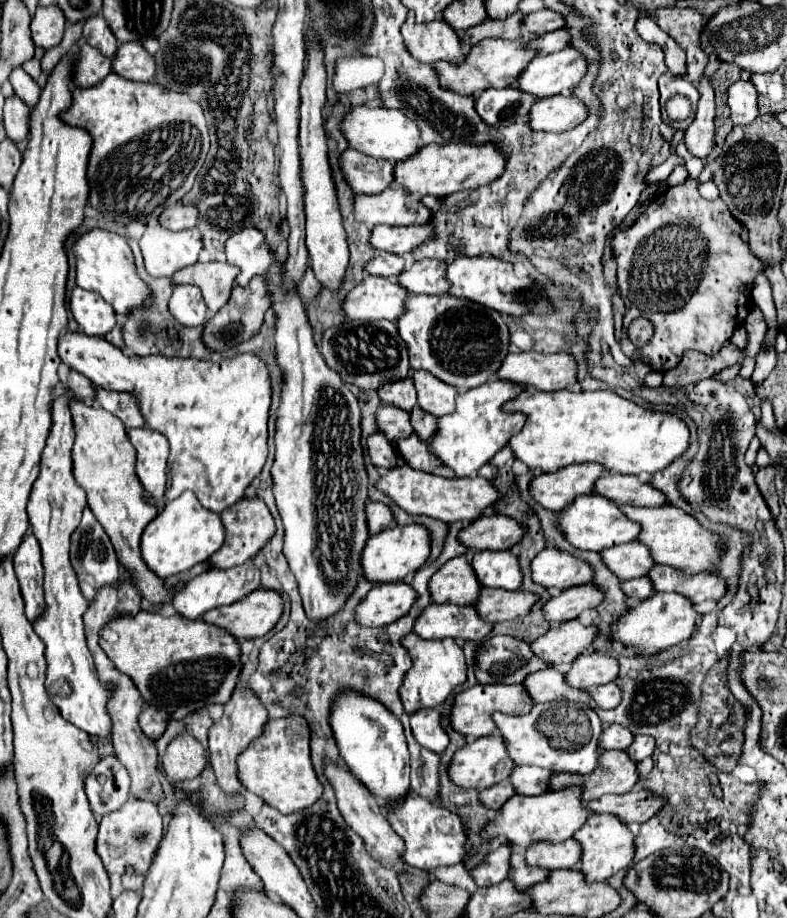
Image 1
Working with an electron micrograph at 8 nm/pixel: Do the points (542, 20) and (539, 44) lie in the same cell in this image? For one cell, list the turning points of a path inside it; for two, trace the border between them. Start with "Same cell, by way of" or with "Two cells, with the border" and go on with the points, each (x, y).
Two cells, with the border (538, 36), (543, 36), (552, 33), (553, 31), (557, 31), (557, 29), (562, 29), (564, 26), (566, 26)

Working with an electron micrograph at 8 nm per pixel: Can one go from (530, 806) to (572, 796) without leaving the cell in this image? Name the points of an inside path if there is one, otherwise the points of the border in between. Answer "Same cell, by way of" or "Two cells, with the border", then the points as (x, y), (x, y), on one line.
Same cell, by way of (551, 802)

